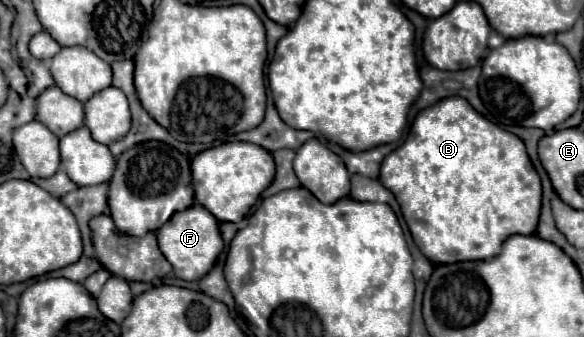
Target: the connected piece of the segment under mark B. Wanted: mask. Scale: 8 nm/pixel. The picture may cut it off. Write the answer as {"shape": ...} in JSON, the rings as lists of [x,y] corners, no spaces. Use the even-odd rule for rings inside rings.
{"shape":[[[459,96],[443,98],[417,116],[407,140],[383,160],[379,180],[395,194],[415,244],[435,264],[491,260],[509,236],[535,234],[537,228],[541,178],[527,156],[523,140],[489,122]]]}

